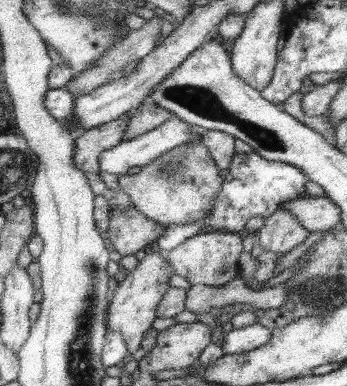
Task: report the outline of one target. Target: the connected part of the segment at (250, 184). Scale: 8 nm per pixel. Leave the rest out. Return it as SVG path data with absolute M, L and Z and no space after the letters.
M252 151L235 153L228 167L227 180L222 182L222 189L214 196L211 210L207 216L203 216L201 222L197 222L197 224L173 225L165 228L164 233L158 239L161 252L169 252L185 242L187 238L201 232L205 227L211 227L213 231L241 232L245 230L245 225L250 218L272 216L281 203L307 195L305 192L307 175L283 161L265 160Z

